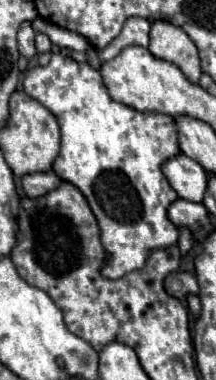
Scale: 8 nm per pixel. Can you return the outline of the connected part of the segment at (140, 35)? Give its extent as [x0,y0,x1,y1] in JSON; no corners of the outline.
[98,18,150,60]

